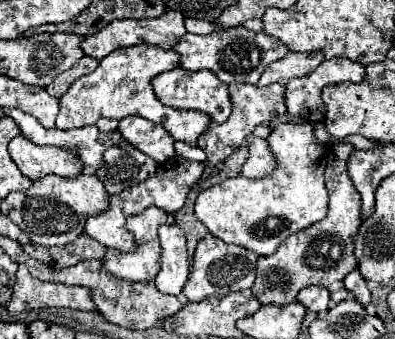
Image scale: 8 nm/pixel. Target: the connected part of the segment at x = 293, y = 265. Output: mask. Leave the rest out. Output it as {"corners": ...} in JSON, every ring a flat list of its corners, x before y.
{"corners":[[340,144,334,146,328,164,326,164,326,188,330,196,332,210,324,220,318,224,292,234,288,240,280,244,276,254,272,256,260,256,256,266,256,282,252,286,254,298,258,298,260,304,290,304,296,302,296,296,306,286,332,286,334,282,342,282,344,276,352,270,356,270,358,262,354,258,354,234,358,232,358,226,362,222,360,218,360,194,356,186,352,184,348,172,346,172,346,158,350,156,352,146]]}

